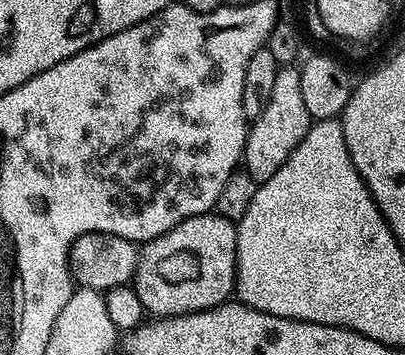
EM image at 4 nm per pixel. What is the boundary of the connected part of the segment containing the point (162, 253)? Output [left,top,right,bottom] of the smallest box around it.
[131,213,237,317]

